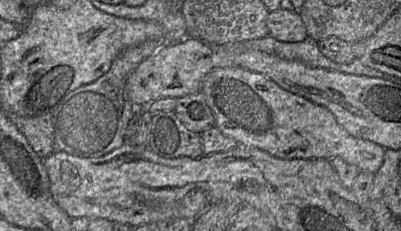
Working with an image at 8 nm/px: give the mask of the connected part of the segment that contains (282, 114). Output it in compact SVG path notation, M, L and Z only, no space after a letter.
M220 67L211 70L203 79L200 93L210 107L215 127L238 144L266 151L281 159L331 159L340 157L360 171L375 173L384 160L385 150L379 144L350 135L325 107L293 94L267 76L240 67Z

